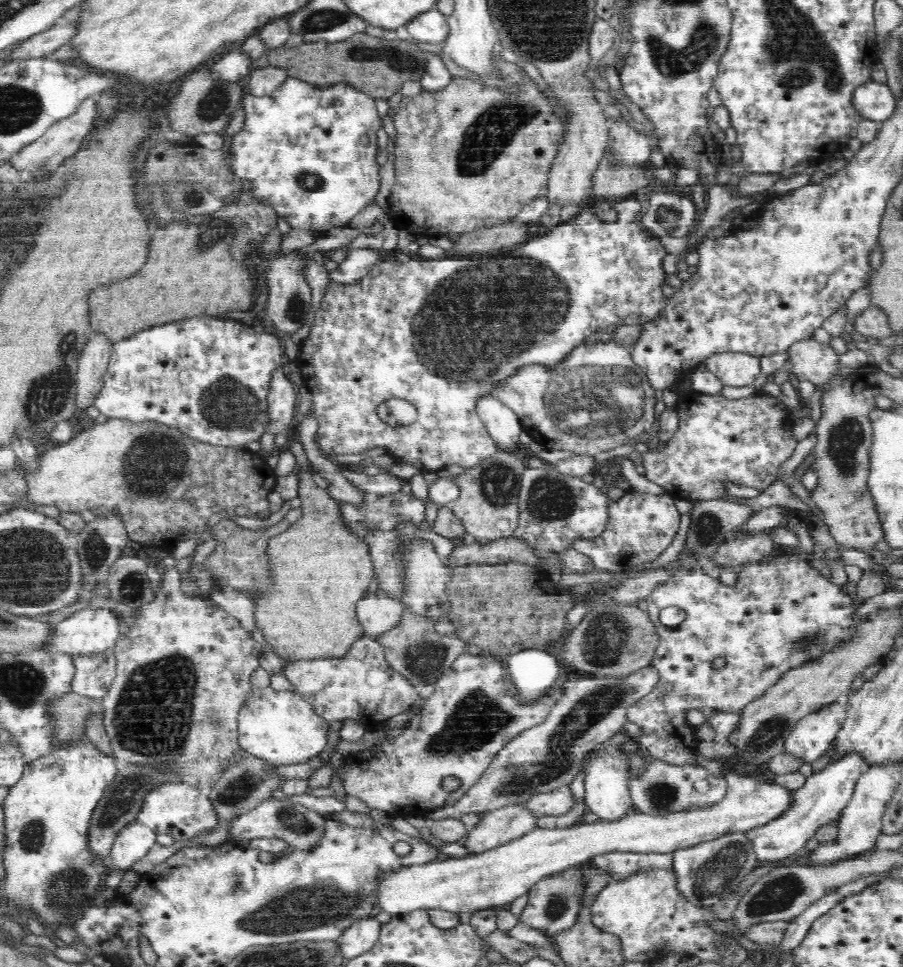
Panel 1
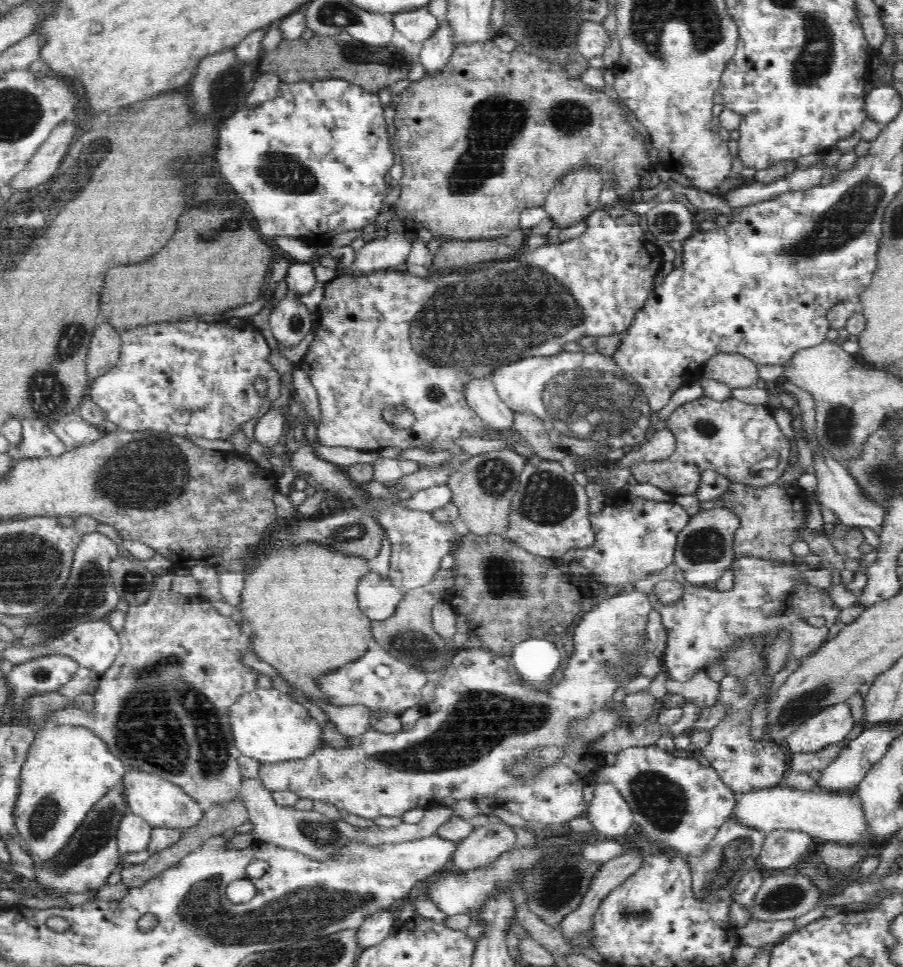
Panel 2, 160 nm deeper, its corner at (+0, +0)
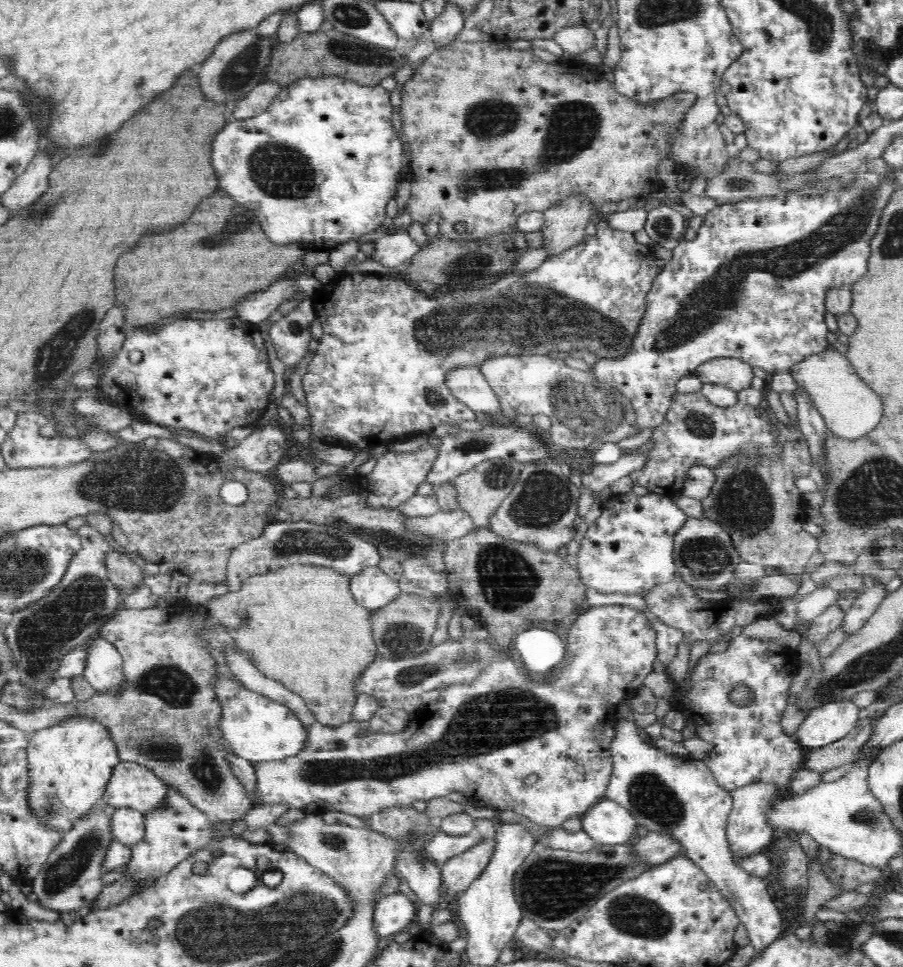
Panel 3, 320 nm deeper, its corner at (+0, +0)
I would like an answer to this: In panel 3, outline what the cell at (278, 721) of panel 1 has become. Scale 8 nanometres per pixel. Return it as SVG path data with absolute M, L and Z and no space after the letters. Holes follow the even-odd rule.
M230 674L219 676L217 683L214 684L214 692L222 707L217 726L227 740L230 752L253 764L282 760L300 752L307 739L308 728L289 708L263 694L248 690Z

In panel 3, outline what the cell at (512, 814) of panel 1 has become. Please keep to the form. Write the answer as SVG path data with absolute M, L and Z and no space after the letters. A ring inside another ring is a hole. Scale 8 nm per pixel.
M484 839L470 851L450 858L440 866L441 883L444 884L444 888L460 896L482 874L494 854L494 846L496 846L494 839Z

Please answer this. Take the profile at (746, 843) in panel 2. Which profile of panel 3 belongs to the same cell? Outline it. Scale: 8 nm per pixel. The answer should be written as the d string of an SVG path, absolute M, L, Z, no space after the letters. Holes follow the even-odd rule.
M754 782L754 784L730 792L733 799L733 808L727 821L726 833L730 853L734 857L744 859L758 854L775 840L777 834L769 824L767 811L771 803L778 800L785 791L786 789L780 788L776 784L767 784L766 782L757 784Z

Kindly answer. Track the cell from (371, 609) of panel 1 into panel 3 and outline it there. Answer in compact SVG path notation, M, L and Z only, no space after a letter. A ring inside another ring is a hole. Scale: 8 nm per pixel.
M377 566L366 567L354 575L349 588L357 604L370 612L390 604L400 594L397 581L384 574Z

